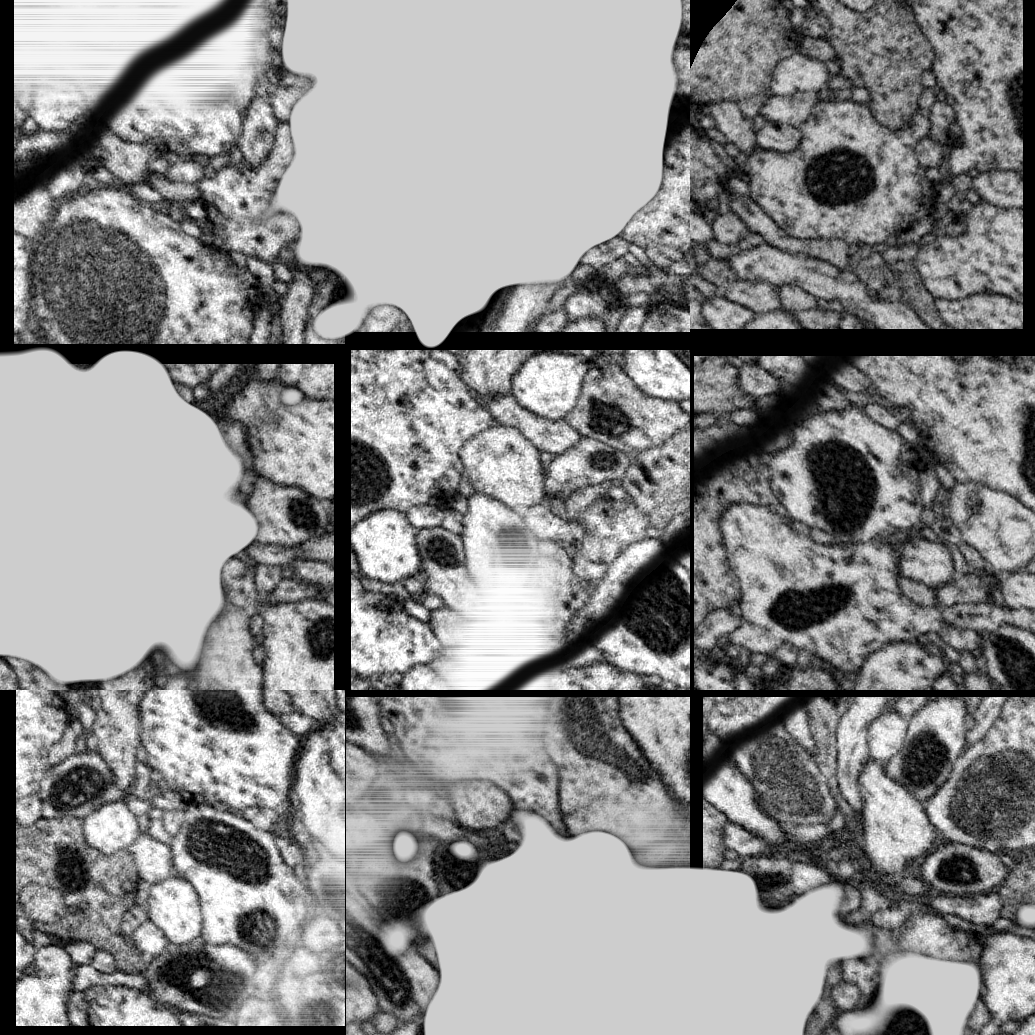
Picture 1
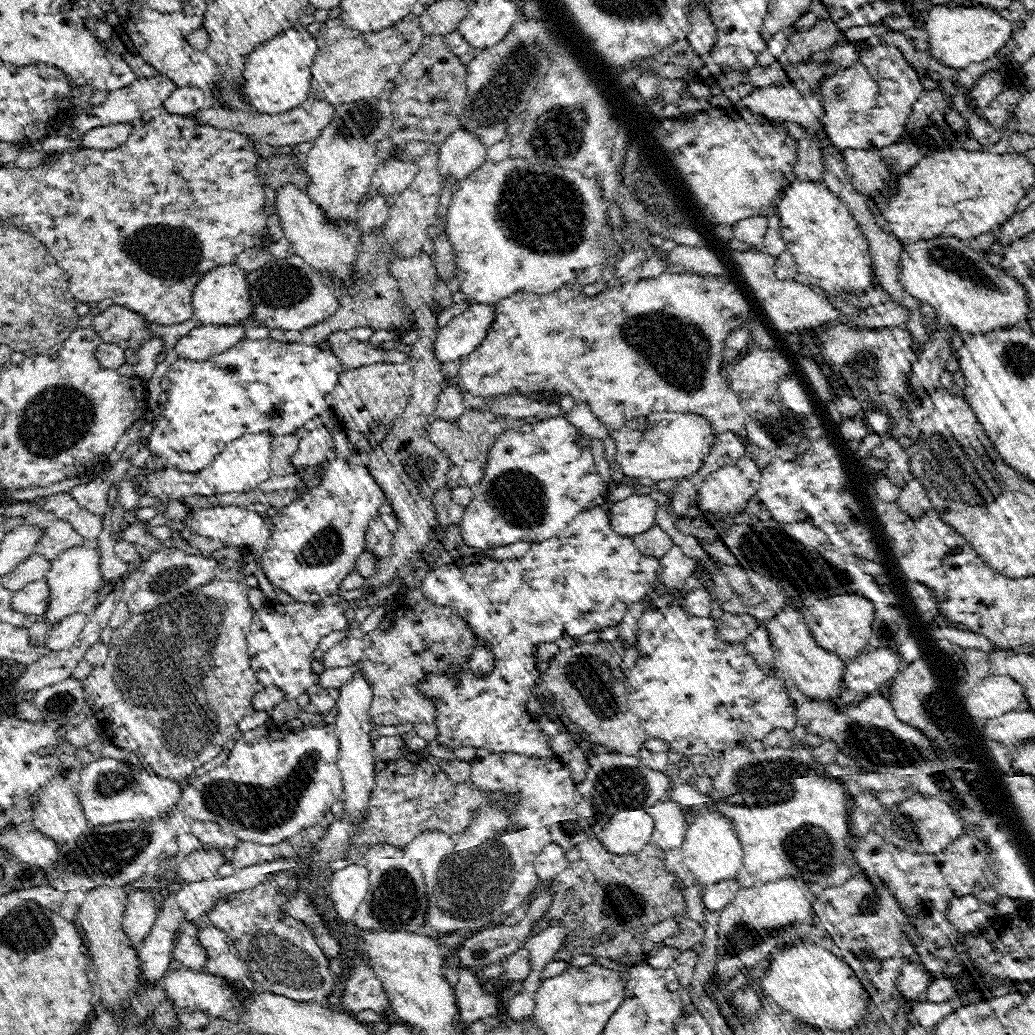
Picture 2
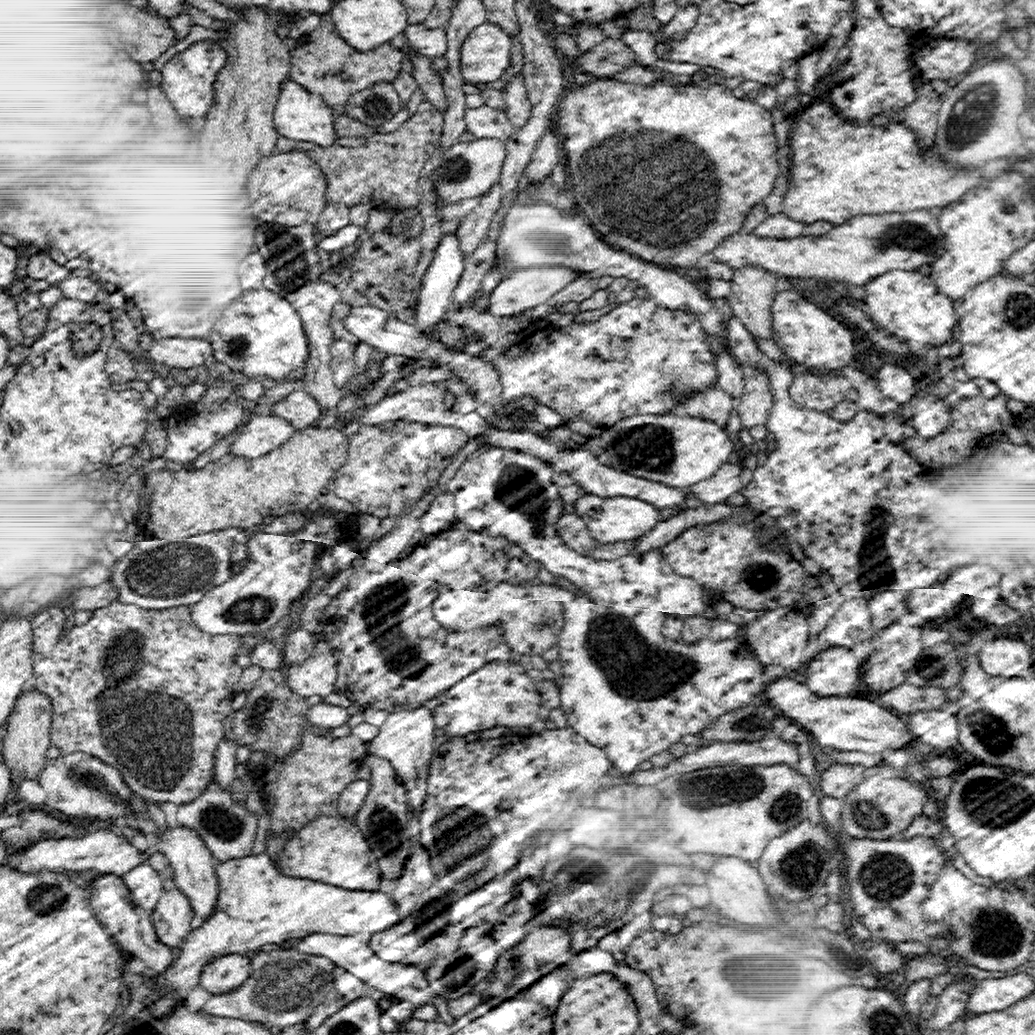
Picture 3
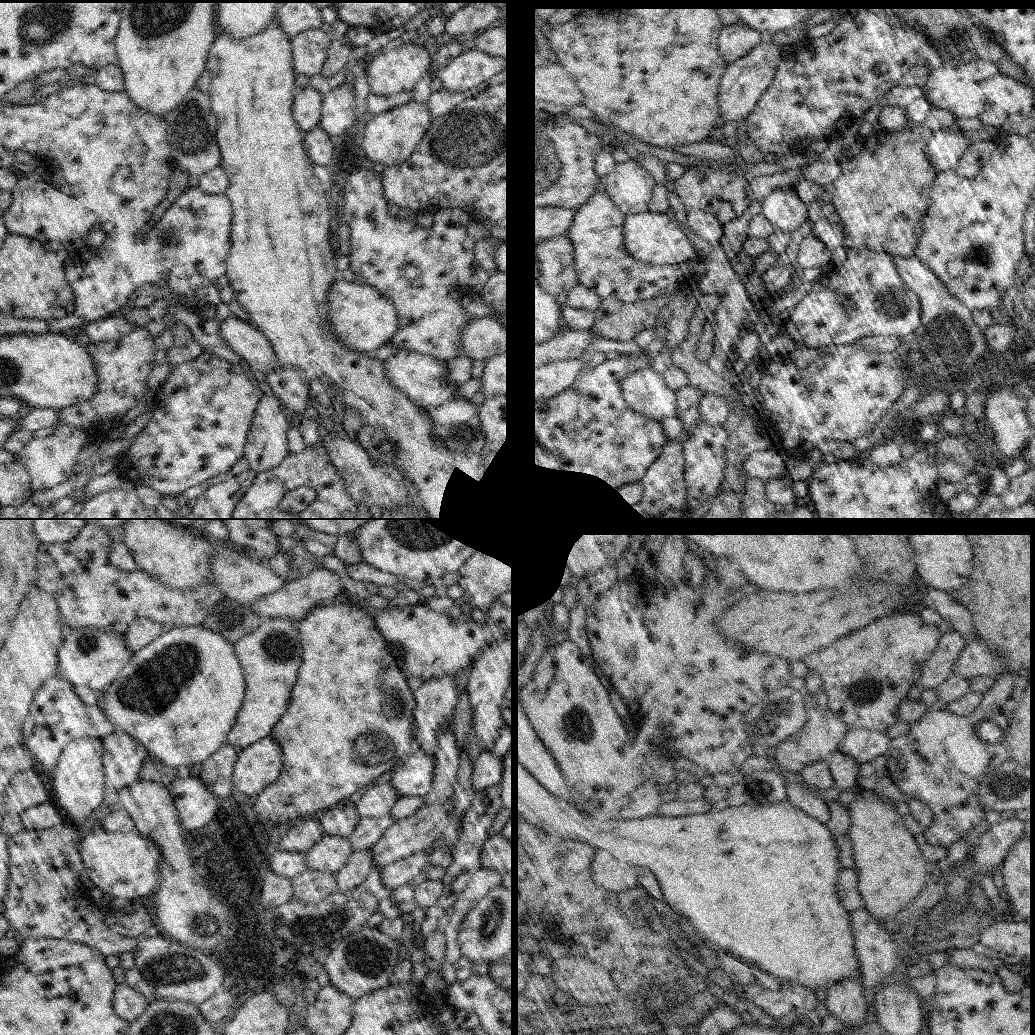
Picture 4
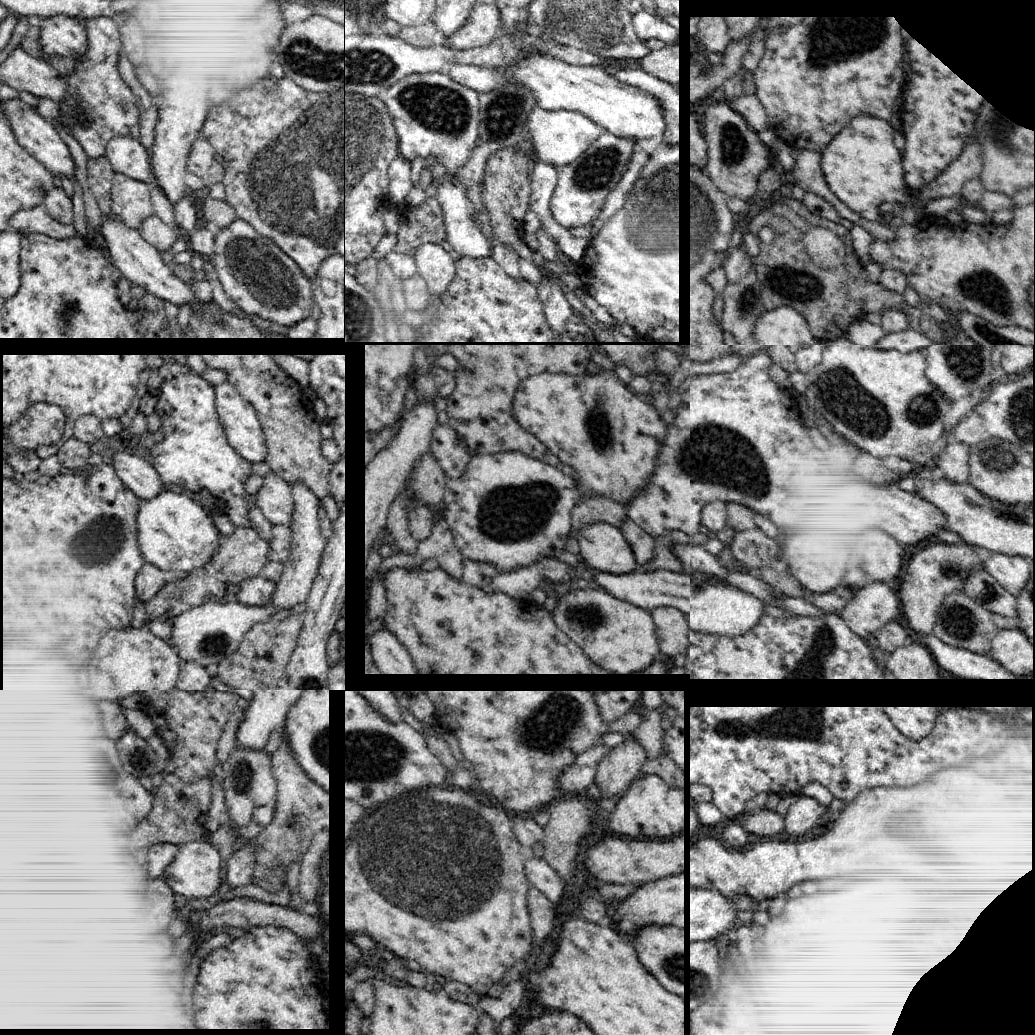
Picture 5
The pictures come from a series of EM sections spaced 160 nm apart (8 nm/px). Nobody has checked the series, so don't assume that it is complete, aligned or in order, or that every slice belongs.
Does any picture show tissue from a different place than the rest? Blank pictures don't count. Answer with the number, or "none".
4

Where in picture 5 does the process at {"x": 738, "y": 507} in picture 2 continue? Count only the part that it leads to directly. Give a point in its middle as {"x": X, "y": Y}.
{"x": 672, "y": 634}

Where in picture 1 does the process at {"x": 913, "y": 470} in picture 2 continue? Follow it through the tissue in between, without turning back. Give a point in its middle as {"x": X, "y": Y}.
{"x": 609, "y": 796}

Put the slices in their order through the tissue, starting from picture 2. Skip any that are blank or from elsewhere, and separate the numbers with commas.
2, 1, 5, 3

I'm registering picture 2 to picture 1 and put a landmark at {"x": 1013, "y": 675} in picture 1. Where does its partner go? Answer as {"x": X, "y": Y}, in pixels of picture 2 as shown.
{"x": 762, "y": 554}

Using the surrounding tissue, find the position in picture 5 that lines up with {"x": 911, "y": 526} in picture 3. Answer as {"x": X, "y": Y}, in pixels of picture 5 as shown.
{"x": 833, "y": 735}

